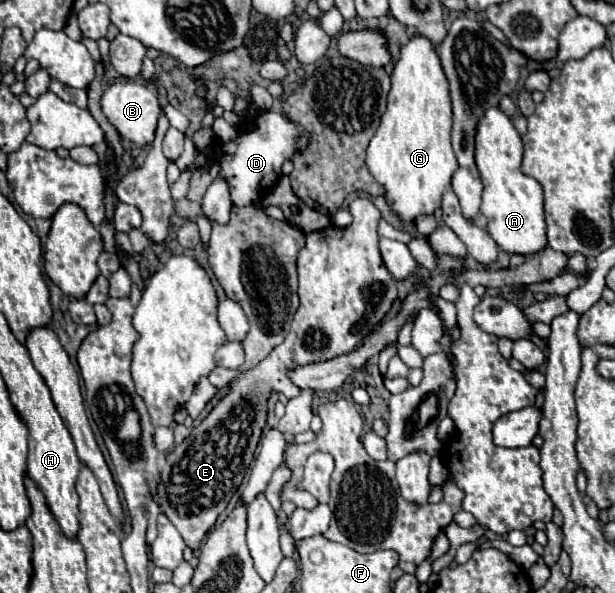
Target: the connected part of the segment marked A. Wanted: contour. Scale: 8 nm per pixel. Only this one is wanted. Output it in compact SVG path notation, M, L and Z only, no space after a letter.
M500 107L486 109L476 127L476 165L484 185L480 213L488 219L488 233L508 253L534 255L546 247L542 185L520 171L524 155L522 137Z

